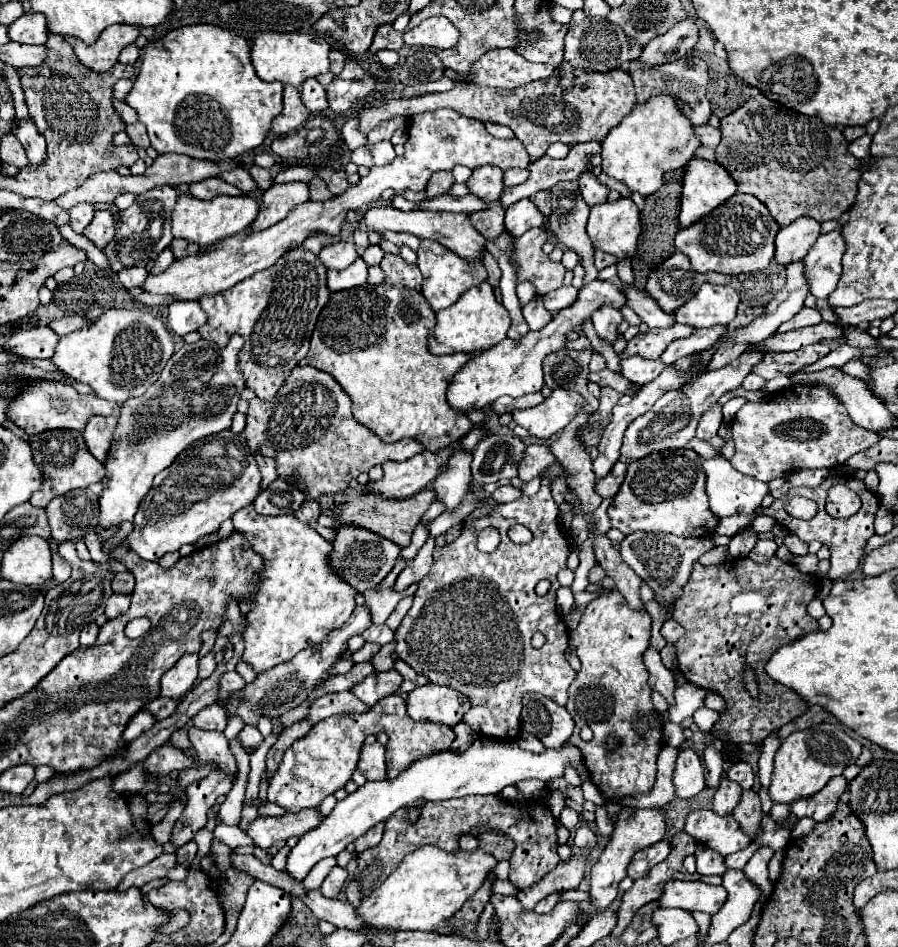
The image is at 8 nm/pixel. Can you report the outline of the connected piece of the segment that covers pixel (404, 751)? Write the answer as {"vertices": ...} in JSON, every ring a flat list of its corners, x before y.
{"vertices":[[389,695,375,703,369,713,357,715,331,715,317,723,303,739,295,741,283,755,279,769,269,779,269,801,281,805,289,813,297,813,301,809,315,809,327,795,333,795,337,789,345,787,351,779,359,751,369,733,385,731,389,735,387,743,387,779,395,779,399,771,409,767,415,759,423,759,441,751,449,751,455,739,451,727,437,723,417,723,407,715,405,701,399,695]]}

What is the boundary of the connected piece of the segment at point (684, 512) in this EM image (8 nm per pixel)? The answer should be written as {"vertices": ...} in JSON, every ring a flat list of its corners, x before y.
{"vertices":[[689,447,657,451,629,463,625,481,607,513,611,525,625,535,635,531,663,531,677,537,709,537,715,533,719,521,707,505,705,471,699,455]]}

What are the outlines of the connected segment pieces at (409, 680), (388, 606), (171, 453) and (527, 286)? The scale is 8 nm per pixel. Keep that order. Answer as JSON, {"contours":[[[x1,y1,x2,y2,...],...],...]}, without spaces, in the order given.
{"contours":[[[397,659,397,671,403,675,403,685,401,685,401,691,403,693,409,693,409,691,413,691,413,689,417,689,417,687,423,687,429,679,427,677,423,677,423,675,419,675,419,673,415,673,409,665,405,665,401,659]],[[413,583,402,592,395,589,373,589,373,591,365,591,361,593,367,599,369,605,372,623,375,625,384,624,389,617,389,613,395,609,395,605,399,603,399,599,407,596,414,596,418,583]],[[233,335,227,347,221,347,221,349,217,347,217,343,205,341,205,339,191,345,183,345,181,349,173,353,161,377,145,391,145,395,129,399,121,407,117,429,113,433,113,443,103,463,107,473,103,477,103,491,99,495,99,507,101,507,99,525,109,529,111,525,117,525,121,521,131,521,139,509,141,499,151,489,153,477,159,471,169,467,173,459,193,441,231,427,231,419,237,411,237,401,241,399,241,391,245,389,243,375,237,369,237,353,241,351,241,345,243,345,243,339,239,335]],[[529,281,519,283,517,285,516,292,521,303,521,307,525,306,529,301,537,296,533,284,529,283]]]}

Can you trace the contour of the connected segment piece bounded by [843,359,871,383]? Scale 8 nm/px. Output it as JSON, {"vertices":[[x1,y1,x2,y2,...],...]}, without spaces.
{"vertices":[[851,359,847,365,843,365,843,371,847,371,853,377,861,377,865,383,871,383,871,375,869,375,869,367,865,363,861,363,859,359]]}

